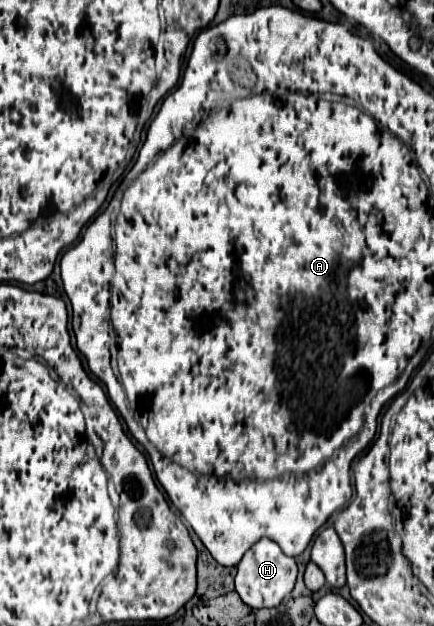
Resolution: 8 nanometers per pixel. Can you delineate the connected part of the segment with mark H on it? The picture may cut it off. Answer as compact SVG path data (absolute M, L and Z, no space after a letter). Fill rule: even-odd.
M260 539L256 545L252 545L242 561L238 563L238 575L236 575L236 593L240 599L250 605L252 609L262 607L278 607L282 599L294 589L296 581L296 561L282 553L282 549L270 541Z

